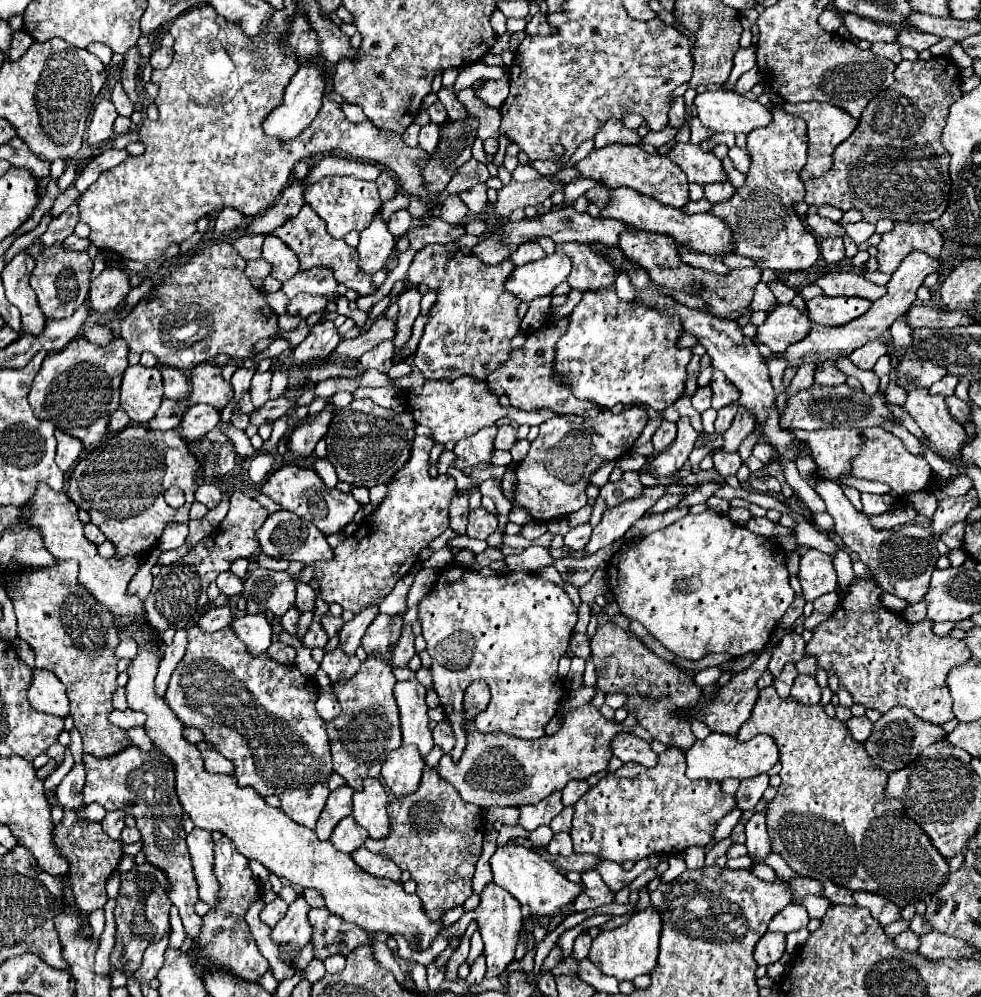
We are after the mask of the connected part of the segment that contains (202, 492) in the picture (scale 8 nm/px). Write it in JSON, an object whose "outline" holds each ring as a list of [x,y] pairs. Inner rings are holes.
{"outline":[[[200,485],[196,489],[196,499],[204,503],[208,509],[214,509],[222,501],[222,493],[216,485]]]}

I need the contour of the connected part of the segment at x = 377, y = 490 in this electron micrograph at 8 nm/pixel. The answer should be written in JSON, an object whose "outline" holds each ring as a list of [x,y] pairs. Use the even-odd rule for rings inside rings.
{"outline":[[[384,484],[376,485],[369,489],[370,503],[378,506],[387,495],[388,489]]]}

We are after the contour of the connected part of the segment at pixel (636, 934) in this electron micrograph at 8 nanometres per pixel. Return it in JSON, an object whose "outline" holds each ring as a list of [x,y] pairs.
{"outline":[[[650,905],[644,911],[638,911],[636,915],[632,915],[628,923],[624,923],[616,929],[598,933],[598,937],[592,943],[588,959],[596,967],[600,967],[600,971],[604,975],[612,975],[618,981],[632,981],[638,975],[652,973],[652,969],[656,967],[660,931],[662,931],[662,919],[660,919],[658,911],[654,909],[654,905]]]}

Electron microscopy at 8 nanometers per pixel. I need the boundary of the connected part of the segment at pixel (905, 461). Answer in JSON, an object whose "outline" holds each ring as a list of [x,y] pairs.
{"outline":[[[882,427],[864,429],[864,447],[858,457],[852,459],[852,475],[860,479],[880,481],[892,487],[892,497],[904,497],[916,489],[924,491],[930,483],[932,469],[924,457],[914,457],[906,451],[904,443]]]}

